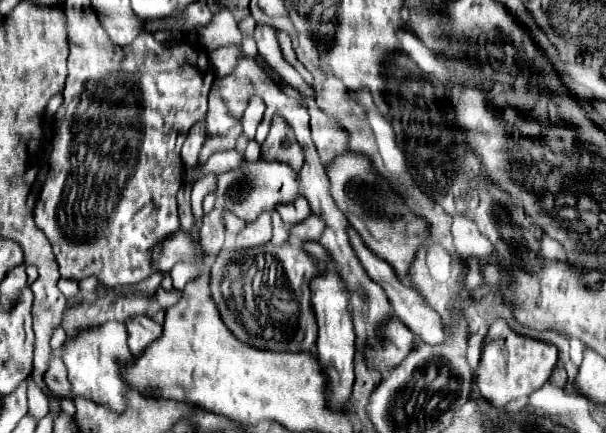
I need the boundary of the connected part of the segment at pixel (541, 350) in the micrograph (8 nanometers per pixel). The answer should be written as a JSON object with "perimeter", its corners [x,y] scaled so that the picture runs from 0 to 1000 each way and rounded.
{"perimeter":[[[818,739],[799,781],[792,845],[785,850],[785,896],[795,919],[815,938],[832,942],[838,928],[855,924],[861,915],[875,915],[888,901],[911,864],[914,841],[921,831],[921,808],[914,794],[901,794],[878,781],[861,781],[848,771],[832,739]]]}

